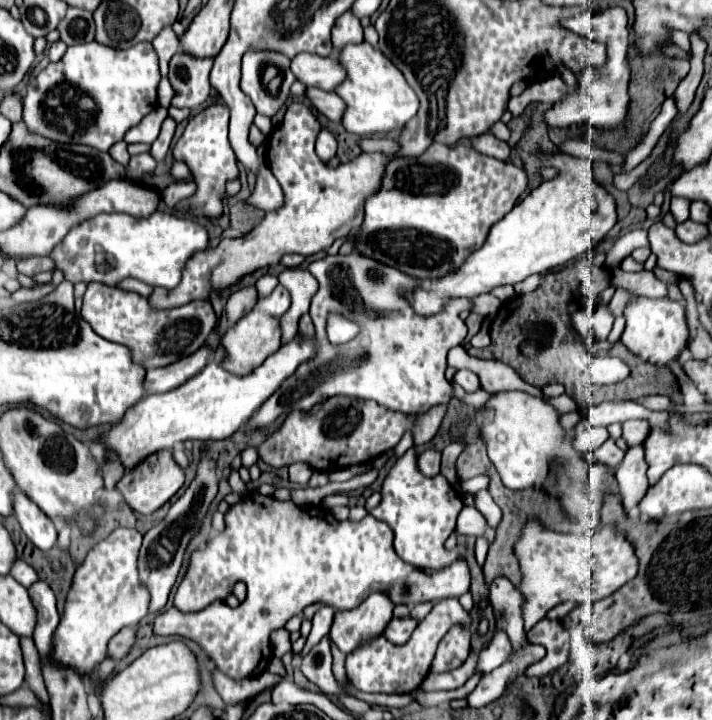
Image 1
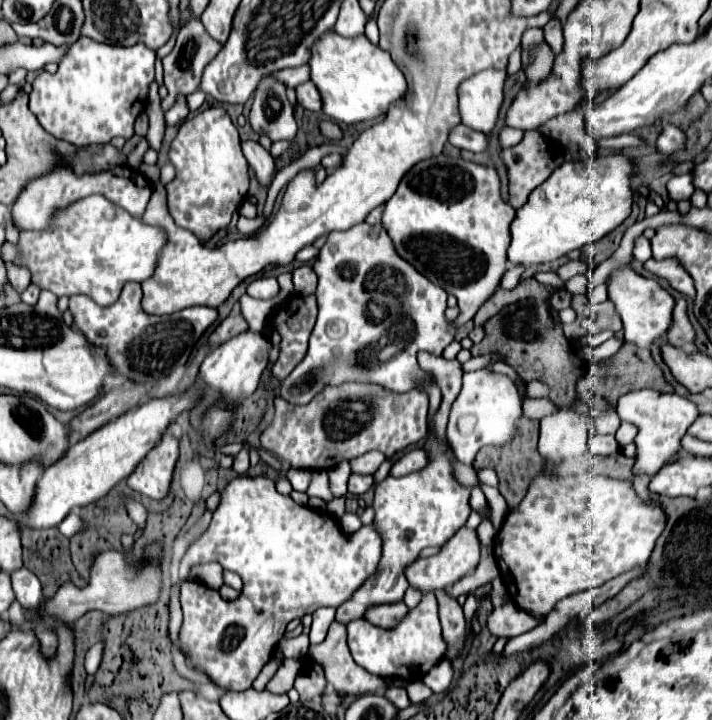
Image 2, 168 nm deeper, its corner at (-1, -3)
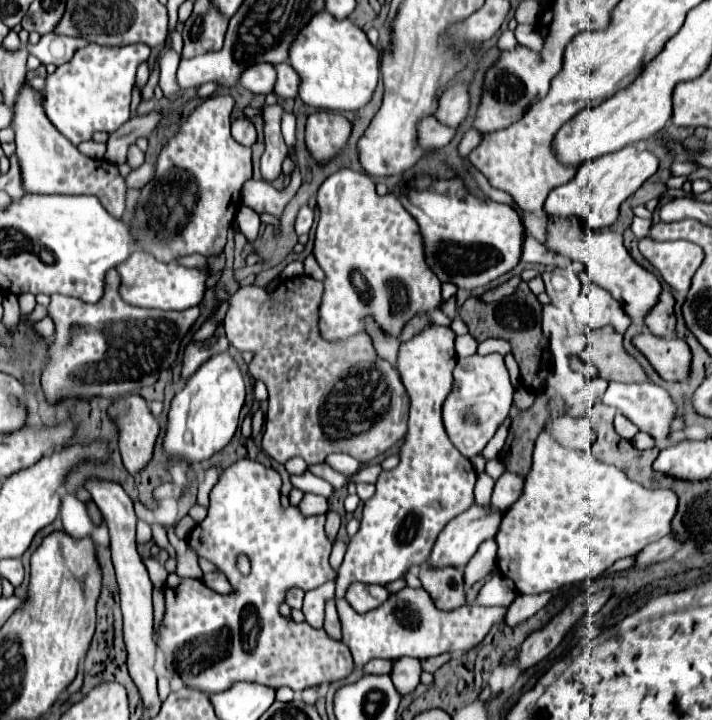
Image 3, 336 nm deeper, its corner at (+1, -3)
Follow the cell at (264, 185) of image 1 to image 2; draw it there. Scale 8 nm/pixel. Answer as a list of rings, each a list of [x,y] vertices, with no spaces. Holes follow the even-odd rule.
[[[241,141],[241,149],[243,149],[243,155],[245,159],[249,161],[249,165],[255,169],[255,175],[259,179],[261,185],[269,185],[271,183],[271,175],[273,175],[273,157],[269,151],[265,151],[259,141]]]

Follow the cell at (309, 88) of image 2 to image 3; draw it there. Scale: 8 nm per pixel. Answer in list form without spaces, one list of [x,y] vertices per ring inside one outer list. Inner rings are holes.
[[[289,63],[275,65],[275,69],[277,69],[275,93],[281,99],[295,99],[299,95],[299,77],[297,77],[295,69]]]

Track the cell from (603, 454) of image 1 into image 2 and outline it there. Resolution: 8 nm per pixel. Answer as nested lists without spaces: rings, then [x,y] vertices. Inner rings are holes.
[[[595,435],[589,439],[589,449],[597,455],[611,455],[617,449],[617,441],[613,435]]]

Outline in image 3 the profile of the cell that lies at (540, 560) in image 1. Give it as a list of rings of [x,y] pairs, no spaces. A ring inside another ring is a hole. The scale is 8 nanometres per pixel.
[[[553,397],[549,401],[549,413],[549,421],[535,443],[533,467],[525,477],[523,493],[503,513],[499,531],[495,535],[495,541],[499,545],[497,569],[503,577],[515,583],[515,589],[521,595],[539,595],[545,591],[555,591],[569,583],[581,583],[589,577],[599,577],[615,561],[633,557],[645,545],[669,535],[671,519],[677,509],[677,495],[673,491],[645,489],[639,483],[631,481],[621,469],[599,463],[589,453],[565,449],[555,437],[551,437],[549,425],[553,423],[553,419],[567,415],[561,397]]]

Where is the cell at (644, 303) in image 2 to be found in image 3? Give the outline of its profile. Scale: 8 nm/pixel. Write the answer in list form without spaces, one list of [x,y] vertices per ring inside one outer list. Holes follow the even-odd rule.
[[[573,219],[571,221],[547,221],[547,229],[549,229],[547,247],[569,259],[579,259],[581,263],[585,263],[593,283],[607,289],[613,295],[613,299],[623,303],[623,309],[631,319],[643,321],[643,317],[649,315],[653,305],[657,305],[659,295],[661,295],[659,279],[633,261],[633,257],[623,247],[623,237],[619,233],[615,231],[593,233]]]

